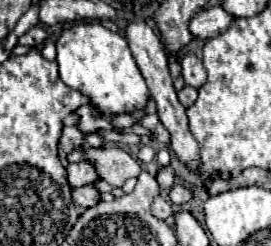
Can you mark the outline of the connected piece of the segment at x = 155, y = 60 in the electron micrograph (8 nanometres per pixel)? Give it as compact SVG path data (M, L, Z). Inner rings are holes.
M130 22L124 28L124 38L128 40L128 46L132 50L132 56L134 56L136 64L138 64L138 68L140 68L140 72L142 72L148 88L150 88L150 94L152 94L152 98L156 102L156 108L158 108L160 122L166 126L166 130L172 136L170 148L194 172L198 168L198 142L190 134L188 118L186 118L186 108L178 102L176 90L172 86L172 78L170 78L170 72L168 72L168 56L166 56L166 50L164 50L162 42L158 40L158 36L154 34L154 30L146 22Z

